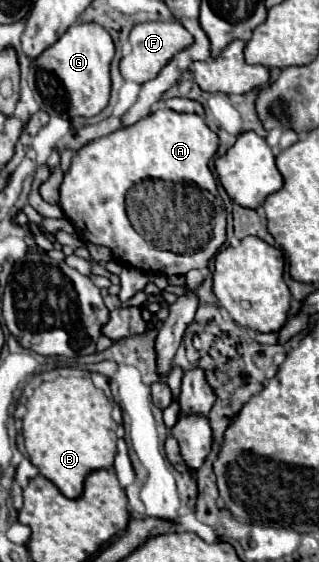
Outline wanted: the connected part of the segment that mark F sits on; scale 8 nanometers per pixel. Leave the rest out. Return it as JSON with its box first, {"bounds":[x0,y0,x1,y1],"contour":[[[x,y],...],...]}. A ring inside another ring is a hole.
{"bounds":[121,21,193,83],"contour":[[[155,21],[155,23],[141,23],[135,25],[131,35],[129,35],[129,43],[131,43],[131,53],[127,57],[121,59],[121,75],[125,81],[133,81],[133,83],[145,83],[151,81],[159,75],[159,71],[171,61],[173,55],[177,55],[181,49],[187,49],[189,45],[193,45],[193,35],[179,23],[179,21]]]}

